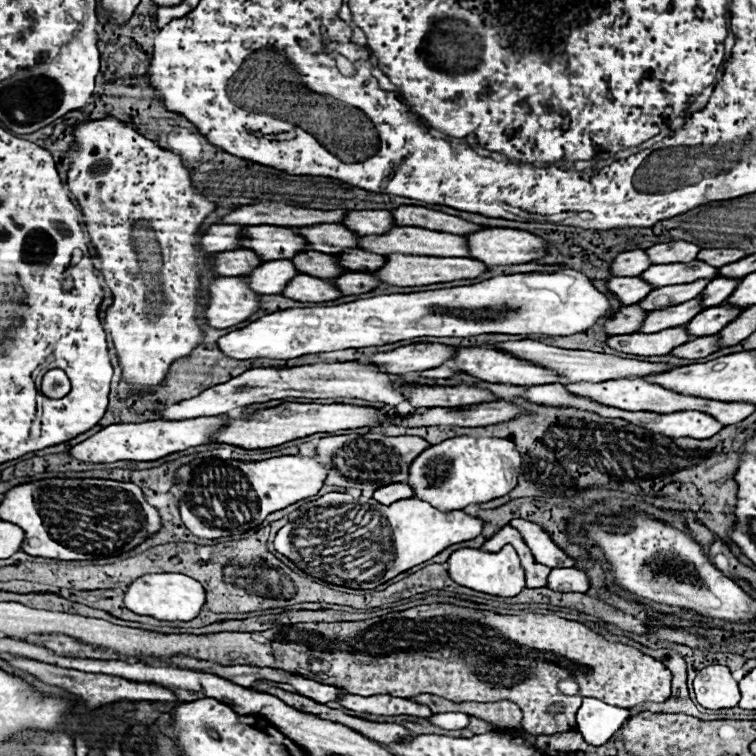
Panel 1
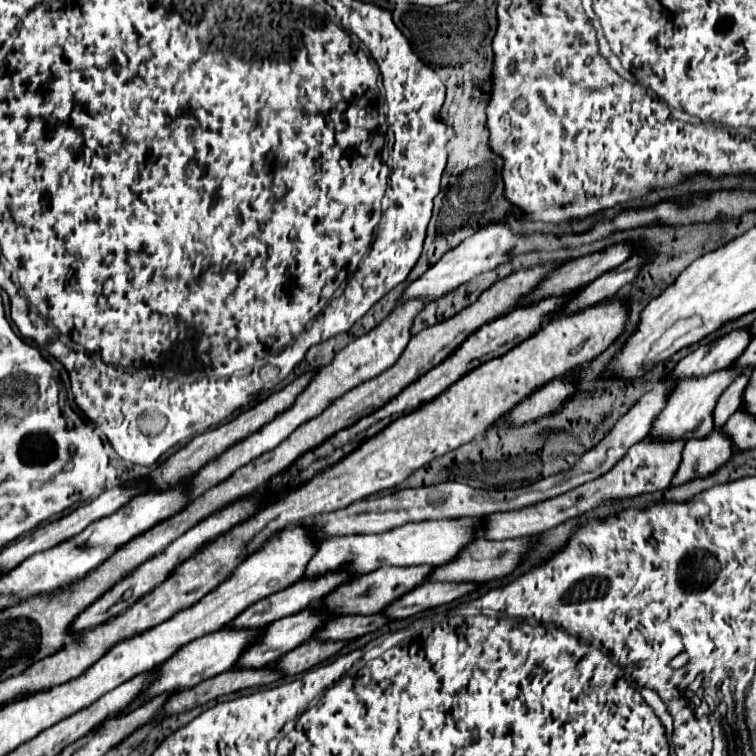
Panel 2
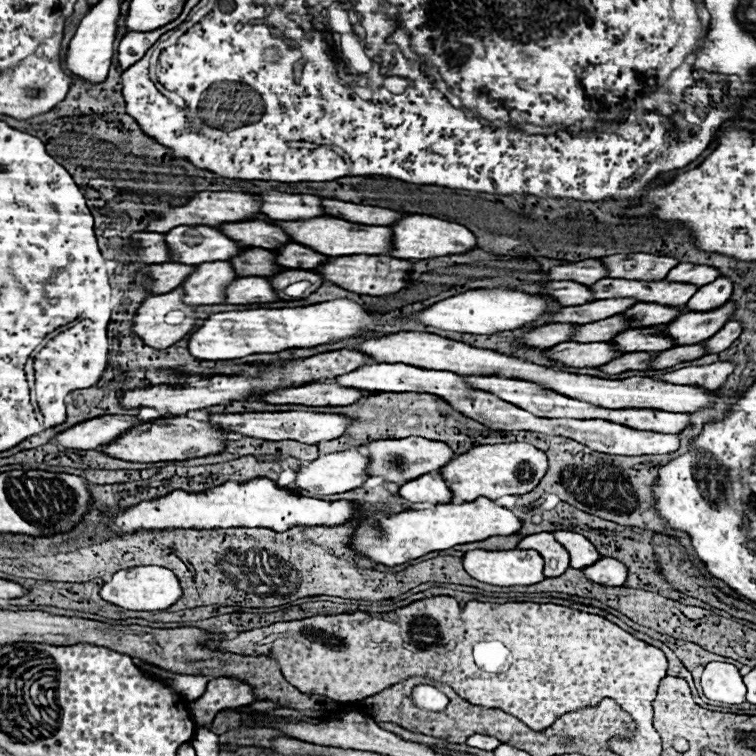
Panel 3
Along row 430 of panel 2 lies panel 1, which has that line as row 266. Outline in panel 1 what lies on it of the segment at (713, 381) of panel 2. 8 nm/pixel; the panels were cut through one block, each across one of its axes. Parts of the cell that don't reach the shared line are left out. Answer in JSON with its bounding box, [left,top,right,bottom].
[638,260,718,288]

